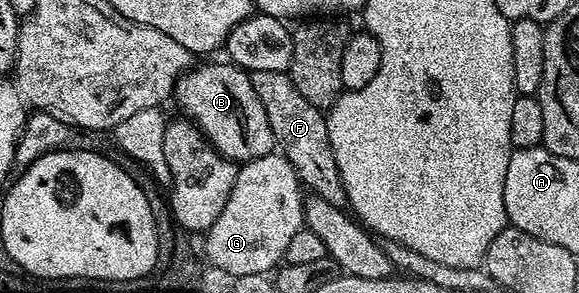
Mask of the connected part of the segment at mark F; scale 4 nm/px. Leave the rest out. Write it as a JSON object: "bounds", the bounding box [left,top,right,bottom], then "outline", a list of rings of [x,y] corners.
{"bounds":[256,70,348,208],"outline":[[[261,70],[257,73],[257,84],[256,92],[259,101],[263,104],[263,109],[266,110],[274,144],[280,154],[295,168],[302,186],[312,194],[323,197],[331,205],[346,208],[348,199],[346,190],[343,189],[342,177],[339,175],[334,154],[331,153],[326,114],[311,101],[307,101],[286,71],[264,72]]]}

